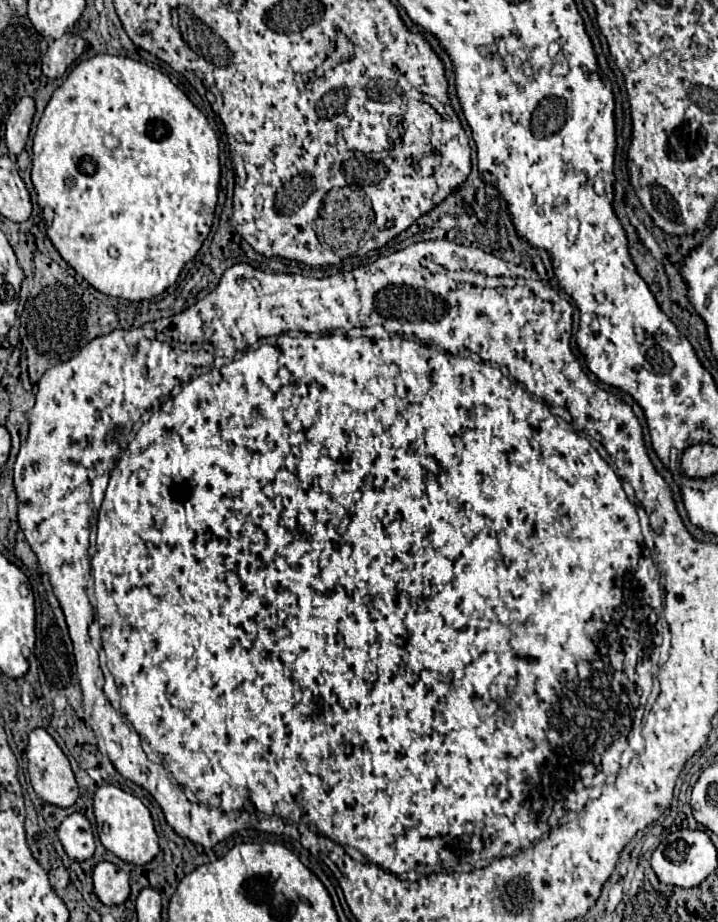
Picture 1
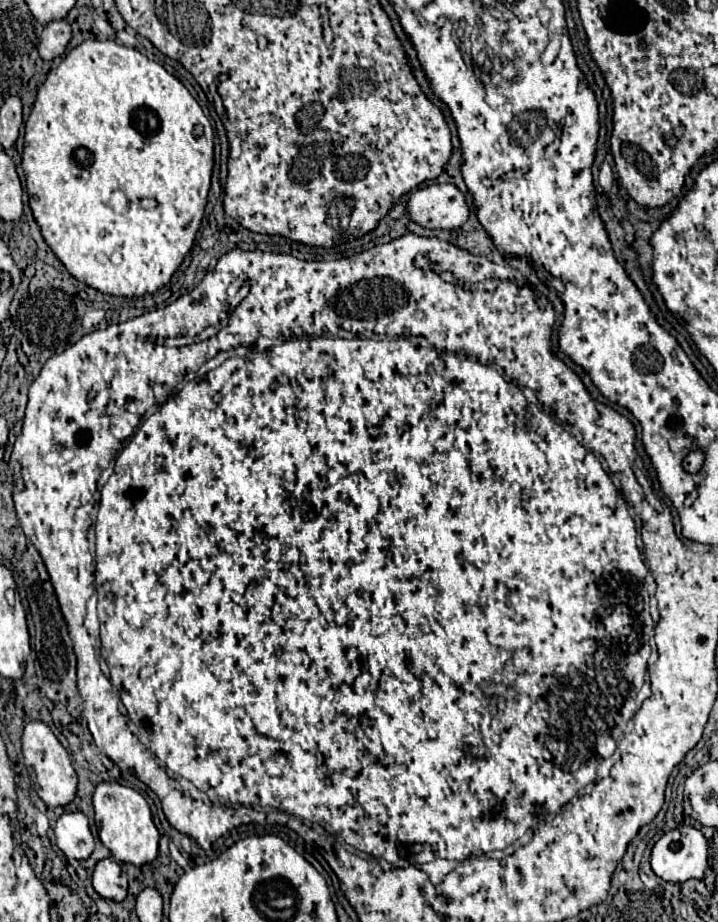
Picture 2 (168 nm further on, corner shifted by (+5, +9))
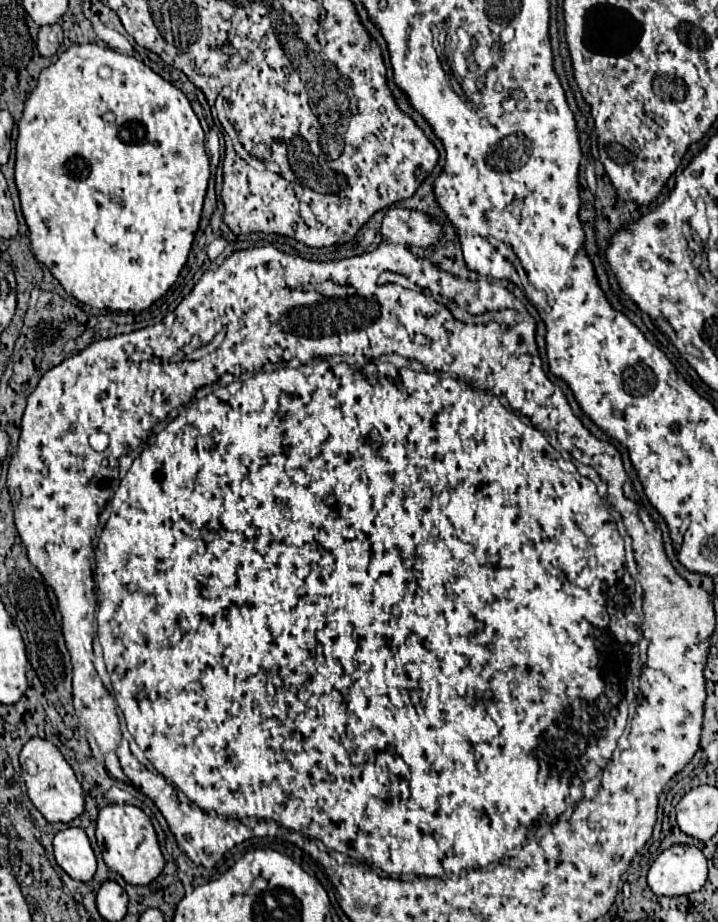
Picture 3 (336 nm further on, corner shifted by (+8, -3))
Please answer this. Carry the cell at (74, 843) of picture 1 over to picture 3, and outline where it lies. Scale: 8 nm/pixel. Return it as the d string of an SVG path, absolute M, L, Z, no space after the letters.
M68 828L54 838L54 856L58 866L74 880L88 882L96 874L96 856L82 828Z

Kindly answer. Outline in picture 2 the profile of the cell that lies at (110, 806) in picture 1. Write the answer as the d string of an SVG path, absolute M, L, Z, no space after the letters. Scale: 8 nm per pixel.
M101 782L95 786L93 792L93 808L95 808L95 820L99 820L99 838L101 842L111 850L113 858L117 862L127 862L127 864L149 864L157 856L157 846L159 846L159 832L151 820L151 810L147 800L117 782Z

